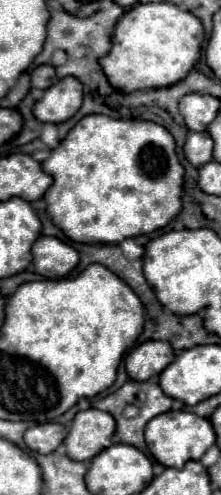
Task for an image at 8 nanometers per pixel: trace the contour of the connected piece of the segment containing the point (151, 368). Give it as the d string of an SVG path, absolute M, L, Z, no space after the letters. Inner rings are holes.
M144 341L134 347L124 363L130 379L146 381L152 375L158 375L174 359L174 349L168 341Z

